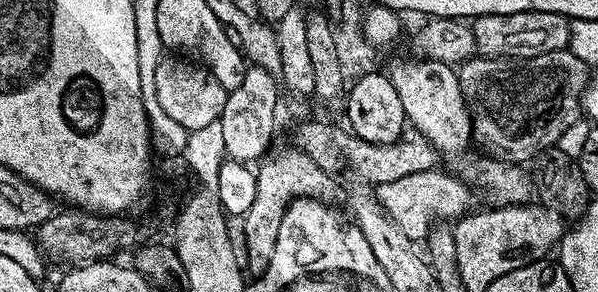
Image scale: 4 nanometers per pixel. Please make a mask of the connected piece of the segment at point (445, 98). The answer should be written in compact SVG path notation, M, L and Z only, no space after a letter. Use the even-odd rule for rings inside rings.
M417 59L407 65L398 65L389 70L390 82L404 103L407 122L424 135L424 139L436 150L439 158L447 157L451 174L457 175L467 186L483 189L491 206L525 205L532 197L532 181L521 164L493 161L490 157L477 157L469 153L472 138L470 107L462 97L462 88L457 72L451 66L439 61ZM459 173L459 174L458 174ZM475 185L475 186L474 186Z

